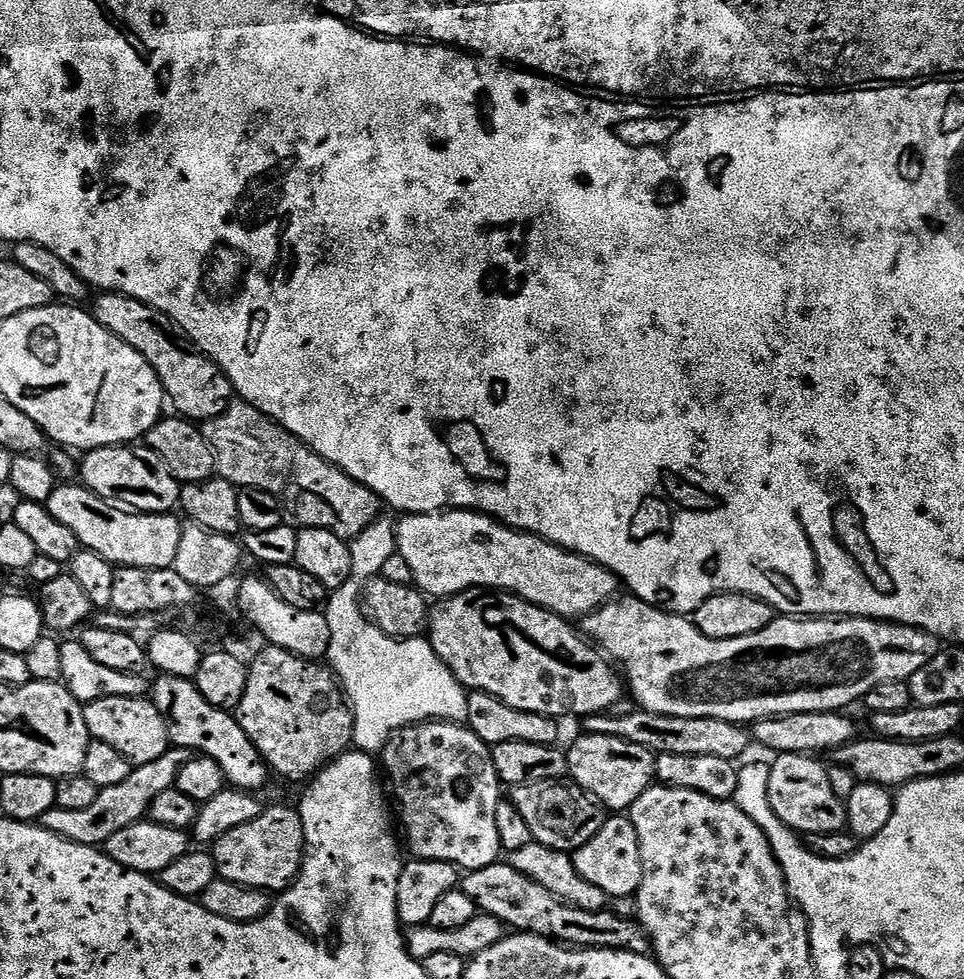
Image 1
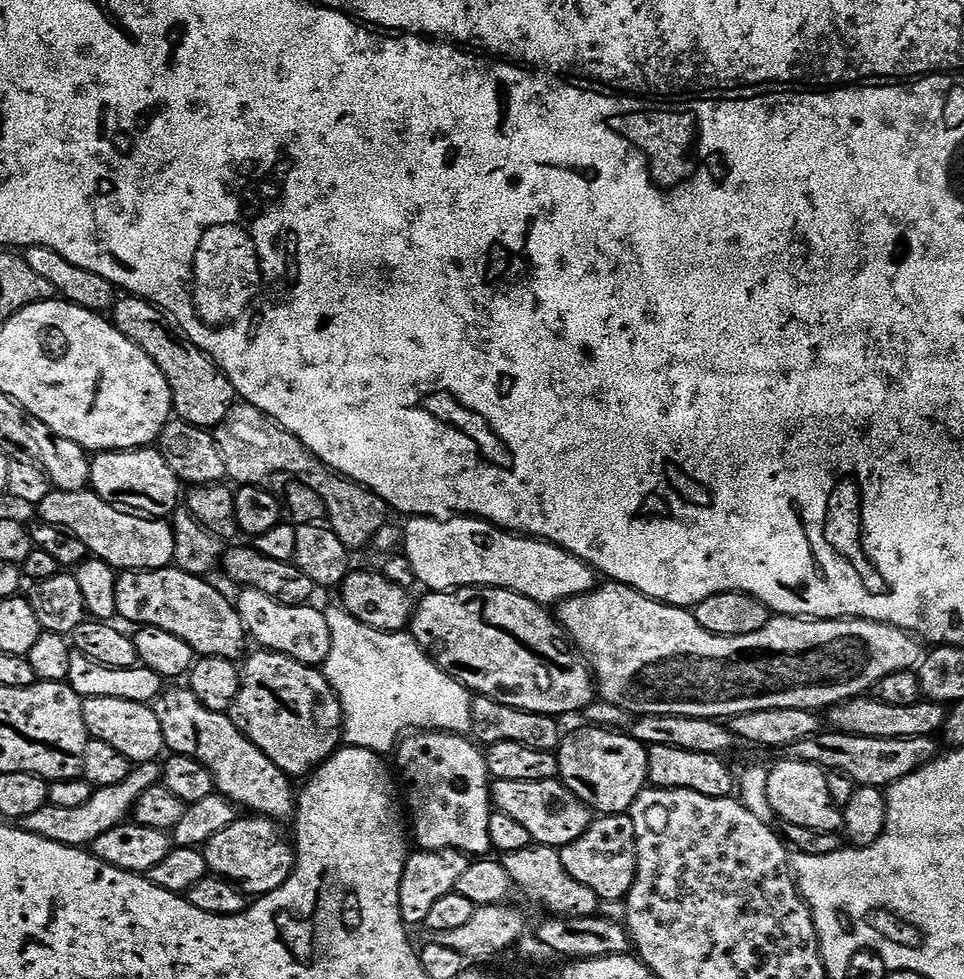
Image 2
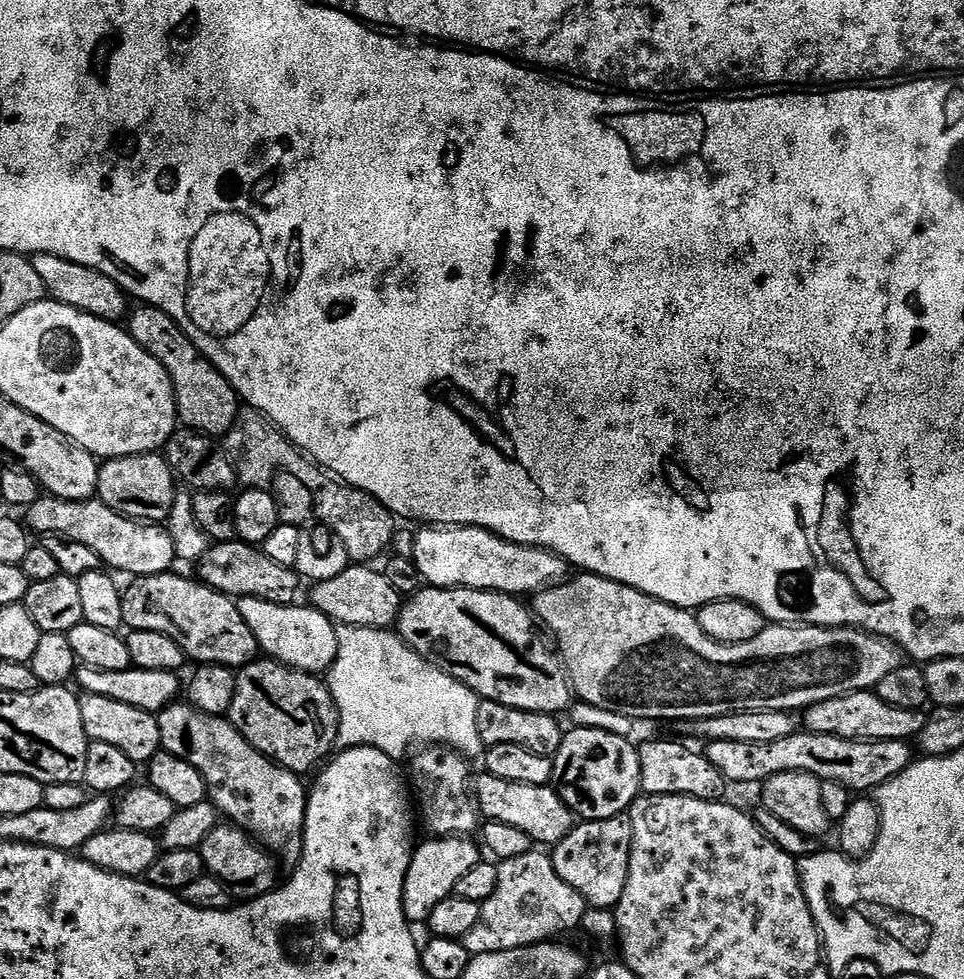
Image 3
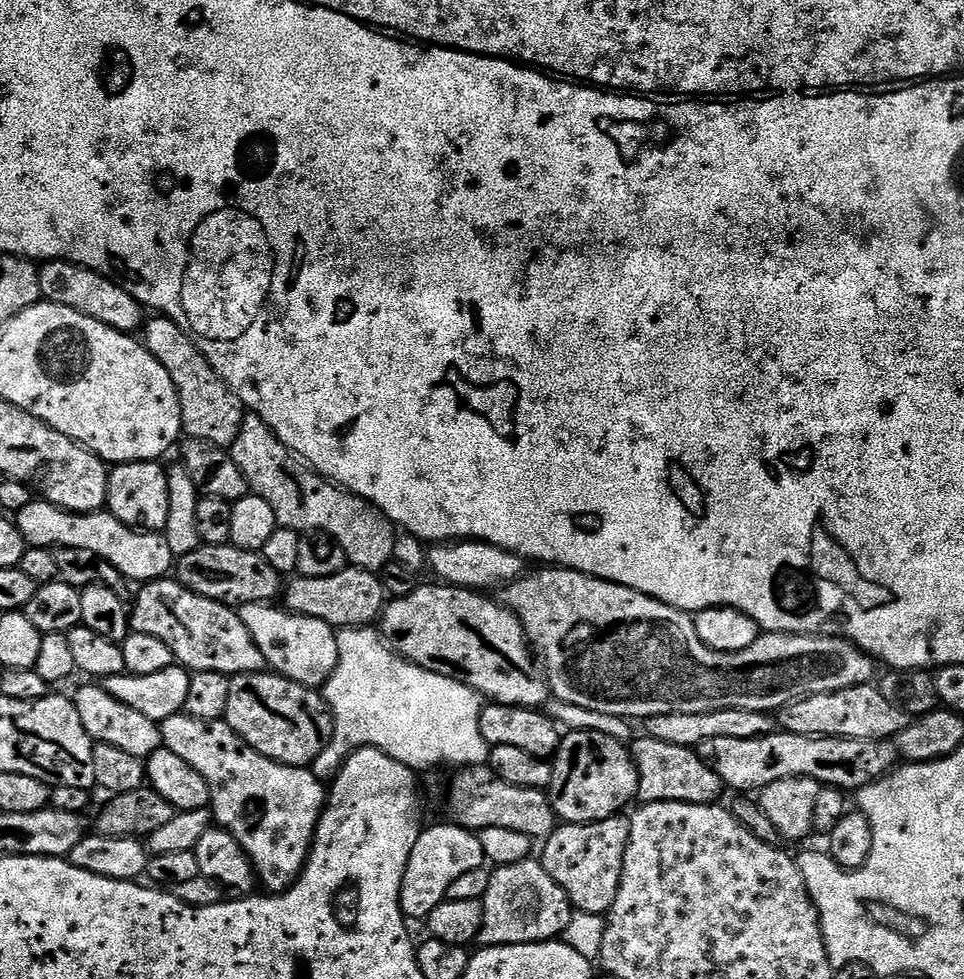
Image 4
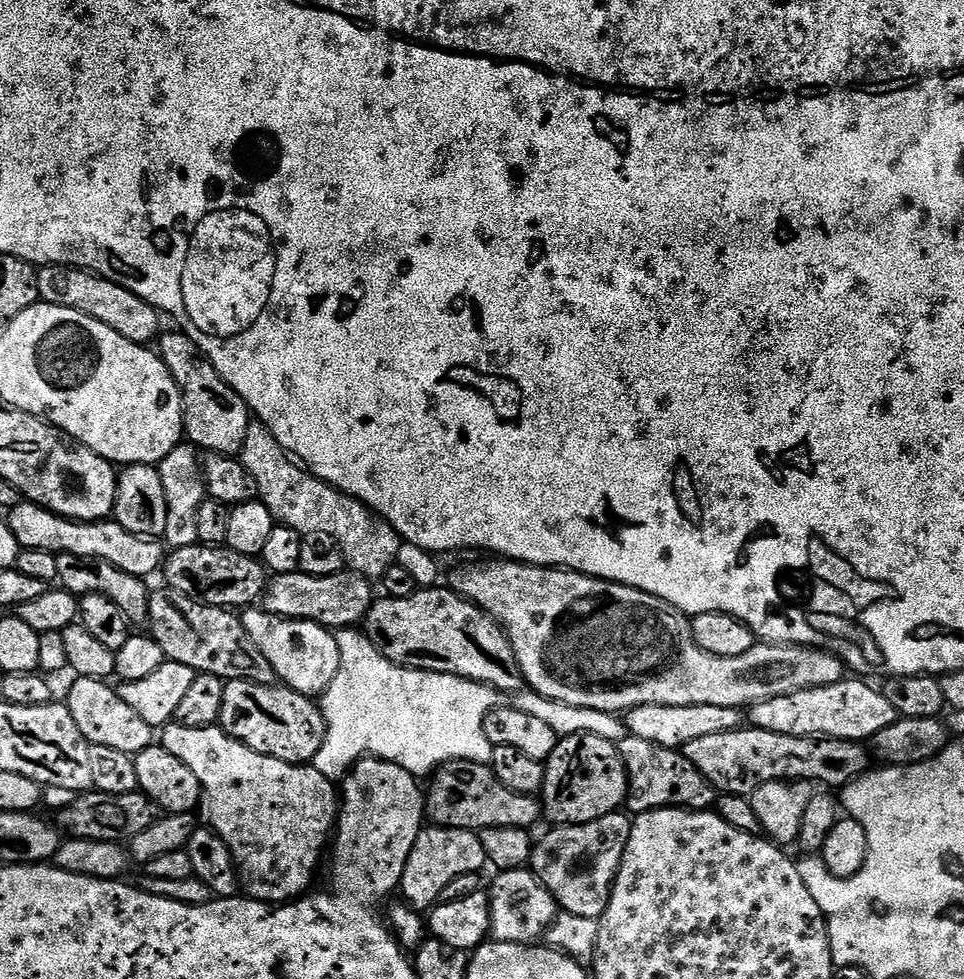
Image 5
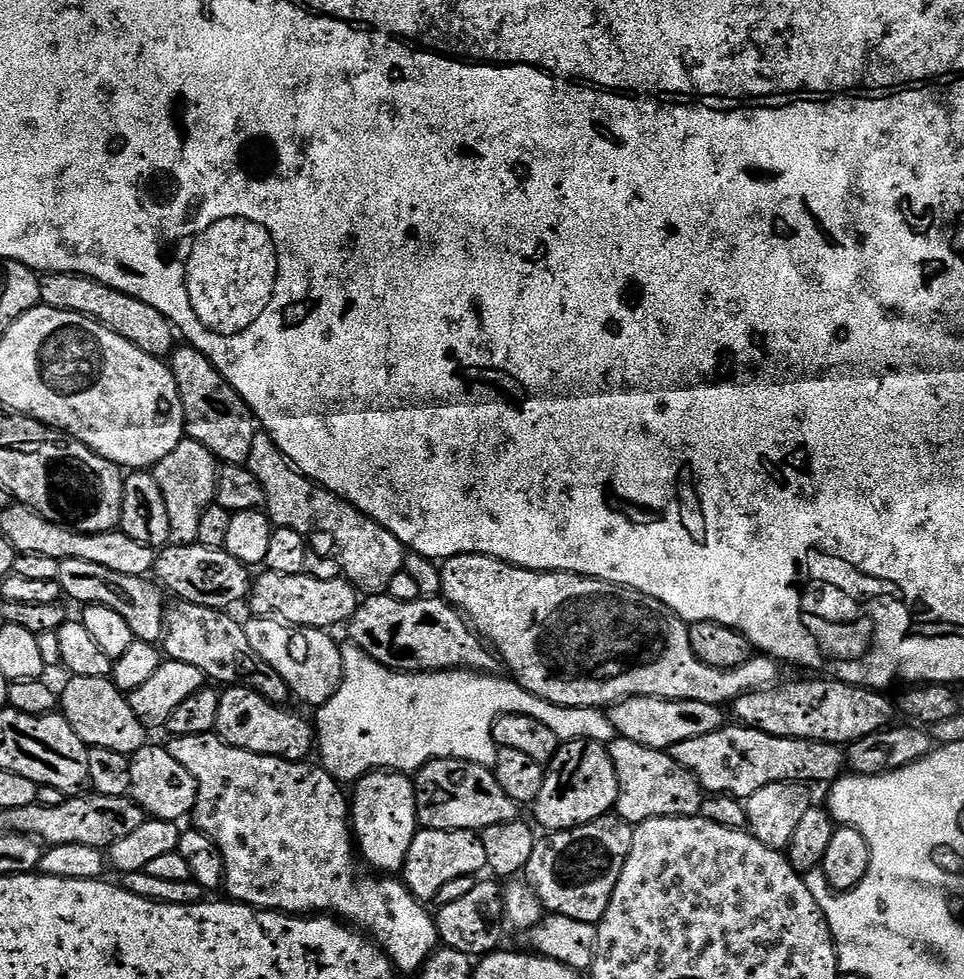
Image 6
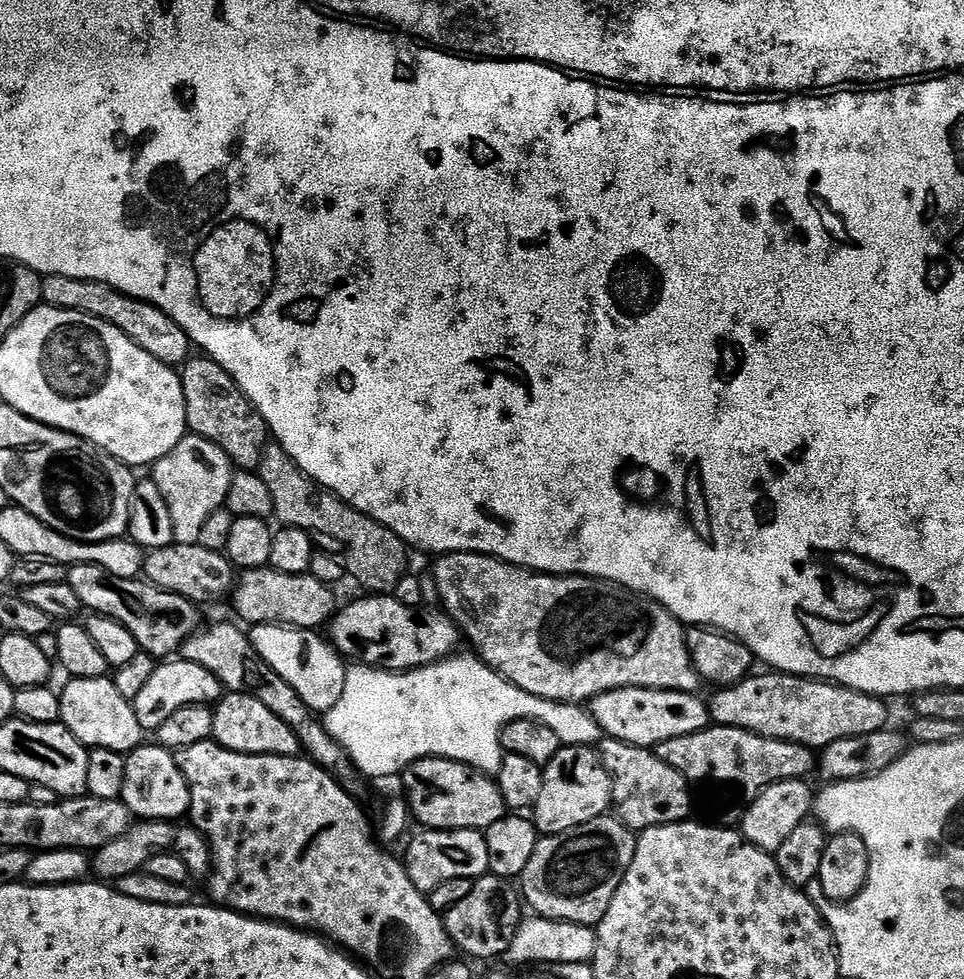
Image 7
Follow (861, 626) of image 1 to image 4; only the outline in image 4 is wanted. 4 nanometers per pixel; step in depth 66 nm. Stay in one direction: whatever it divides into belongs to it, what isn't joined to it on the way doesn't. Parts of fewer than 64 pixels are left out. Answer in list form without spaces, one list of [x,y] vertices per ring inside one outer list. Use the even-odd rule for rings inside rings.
[[[544,566],[539,570],[541,572],[529,571],[519,580],[503,585],[502,603],[505,608],[509,608],[520,619],[520,625],[524,627],[524,634],[528,638],[535,659],[544,673],[545,680],[548,681],[548,691],[561,704],[582,706],[586,710],[594,710],[598,714],[622,716],[631,718],[633,721],[641,720],[641,722],[647,722],[653,716],[710,714],[714,710],[758,710],[772,714],[795,700],[801,700],[814,694],[830,694],[838,690],[853,688],[859,684],[869,683],[873,679],[871,676],[877,675],[877,665],[872,657],[867,656],[857,644],[851,644],[849,640],[844,640],[841,636],[791,636],[789,632],[770,632],[761,634],[758,642],[754,642],[754,646],[746,646],[746,650],[726,654],[718,650],[710,650],[710,646],[706,646],[702,642],[702,638],[698,638],[698,630],[694,630],[694,619],[689,613],[682,612],[679,608],[669,604],[663,604],[661,600],[656,600],[653,596],[647,596],[638,590],[615,584],[609,580],[600,580],[596,576],[588,576],[585,572],[575,572],[573,568]]]

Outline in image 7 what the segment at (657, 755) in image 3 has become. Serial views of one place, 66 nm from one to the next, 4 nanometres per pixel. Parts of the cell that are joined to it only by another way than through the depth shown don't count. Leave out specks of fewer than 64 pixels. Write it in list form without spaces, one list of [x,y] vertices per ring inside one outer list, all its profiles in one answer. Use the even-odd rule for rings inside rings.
[[[604,736],[598,745],[598,751],[606,770],[610,774],[612,808],[615,815],[633,832],[639,834],[654,826],[681,824],[682,821],[693,815],[692,792],[688,789],[691,788],[690,781],[682,774],[678,774],[678,770],[674,770],[674,766],[666,766],[666,762],[662,762],[662,758],[658,758],[653,749],[639,748],[633,744],[622,742],[613,736]]]

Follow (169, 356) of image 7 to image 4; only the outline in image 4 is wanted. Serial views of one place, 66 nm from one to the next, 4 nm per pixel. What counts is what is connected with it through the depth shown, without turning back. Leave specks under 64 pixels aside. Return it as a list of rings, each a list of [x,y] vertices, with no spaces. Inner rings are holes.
[[[50,260],[39,265],[40,269],[40,294],[49,304],[66,306],[70,310],[78,310],[106,326],[110,326],[119,332],[136,334],[143,329],[146,323],[146,309],[126,291],[123,286],[116,284],[110,278],[98,274],[89,268],[82,268],[79,264],[71,264],[69,260]]]

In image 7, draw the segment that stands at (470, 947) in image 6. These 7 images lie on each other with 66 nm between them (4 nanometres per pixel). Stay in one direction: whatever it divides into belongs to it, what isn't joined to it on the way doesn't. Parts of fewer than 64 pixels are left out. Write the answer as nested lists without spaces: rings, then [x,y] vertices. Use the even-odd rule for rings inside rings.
[[[486,875],[473,883],[470,894],[458,902],[449,912],[443,913],[444,925],[450,934],[453,945],[468,956],[477,956],[480,960],[492,960],[503,957],[504,951],[514,941],[522,914],[522,896],[509,881],[500,876]]]

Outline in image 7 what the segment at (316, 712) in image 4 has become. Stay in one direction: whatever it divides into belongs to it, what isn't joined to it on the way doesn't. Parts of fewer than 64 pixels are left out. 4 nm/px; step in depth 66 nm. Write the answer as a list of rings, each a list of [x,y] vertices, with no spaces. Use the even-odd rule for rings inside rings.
[[[245,692],[221,695],[214,708],[212,739],[226,750],[251,756],[300,756],[302,752],[294,730],[290,730],[274,710],[262,706],[258,697]]]

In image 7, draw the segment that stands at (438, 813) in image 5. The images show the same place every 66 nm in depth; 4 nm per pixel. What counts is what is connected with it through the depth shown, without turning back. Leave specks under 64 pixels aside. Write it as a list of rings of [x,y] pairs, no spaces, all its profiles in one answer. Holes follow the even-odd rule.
[[[428,756],[424,760],[415,760],[409,768],[404,769],[403,799],[408,805],[411,819],[416,820],[428,830],[441,832],[442,830],[462,830],[469,828],[475,832],[494,826],[503,816],[509,815],[510,809],[502,798],[502,790],[498,790],[495,779],[487,772],[479,772],[468,764],[457,760],[443,760],[440,756]]]

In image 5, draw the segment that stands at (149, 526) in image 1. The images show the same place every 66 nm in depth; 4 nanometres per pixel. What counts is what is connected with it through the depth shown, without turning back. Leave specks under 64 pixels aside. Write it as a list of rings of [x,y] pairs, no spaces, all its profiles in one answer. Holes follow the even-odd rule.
[[[22,502],[7,509],[6,519],[14,538],[18,538],[21,549],[46,550],[47,552],[78,554],[86,558],[98,558],[110,562],[118,570],[131,576],[148,578],[151,572],[159,573],[166,559],[166,548],[159,539],[130,534],[121,524],[111,519],[96,520],[88,524],[85,520],[68,520],[48,508],[31,502]]]

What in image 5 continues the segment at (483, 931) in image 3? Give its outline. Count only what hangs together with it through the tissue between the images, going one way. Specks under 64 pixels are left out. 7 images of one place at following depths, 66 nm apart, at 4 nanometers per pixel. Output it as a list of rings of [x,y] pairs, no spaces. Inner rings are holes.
[[[527,867],[497,871],[495,875],[488,892],[491,939],[511,944],[536,944],[557,918],[556,899]]]

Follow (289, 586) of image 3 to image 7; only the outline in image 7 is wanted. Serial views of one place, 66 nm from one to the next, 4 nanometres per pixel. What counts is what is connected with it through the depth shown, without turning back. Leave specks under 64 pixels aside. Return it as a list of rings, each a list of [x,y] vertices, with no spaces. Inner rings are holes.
[[[178,544],[153,548],[145,555],[143,579],[158,586],[164,592],[173,592],[192,601],[197,606],[205,606],[211,600],[220,600],[229,595],[234,587],[234,565],[224,552],[206,550],[201,544]]]

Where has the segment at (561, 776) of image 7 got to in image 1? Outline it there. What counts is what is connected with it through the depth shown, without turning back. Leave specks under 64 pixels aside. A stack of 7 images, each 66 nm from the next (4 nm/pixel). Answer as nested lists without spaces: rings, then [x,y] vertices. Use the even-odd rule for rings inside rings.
[[[580,734],[573,742],[568,753],[568,776],[571,783],[586,790],[595,800],[600,801],[605,809],[620,814],[631,809],[633,802],[653,787],[656,780],[657,753],[646,746],[638,746],[634,742],[626,742],[622,738],[603,736],[602,734]]]

